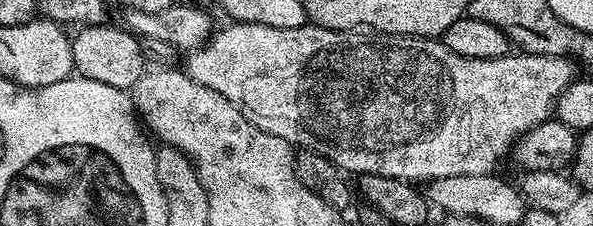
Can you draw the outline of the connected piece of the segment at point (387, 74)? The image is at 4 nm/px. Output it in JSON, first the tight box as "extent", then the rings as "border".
{"extent":[189,23,576,183],"border":[[[237,23],[227,26],[227,29],[222,29],[219,33],[217,30],[201,49],[189,54],[190,78],[204,87],[212,87],[212,91],[220,91],[220,95],[224,95],[224,99],[235,105],[253,125],[260,127],[260,131],[268,131],[292,146],[319,153],[350,175],[375,173],[411,183],[429,183],[436,179],[444,179],[445,176],[493,174],[498,169],[498,160],[509,151],[513,141],[515,144],[523,133],[551,120],[558,104],[558,97],[576,77],[573,69],[575,66],[568,57],[545,57],[539,53],[531,53],[500,59],[468,59],[464,55],[456,55],[456,51],[432,37],[401,37],[399,33],[325,29],[313,23],[287,29]]]}

